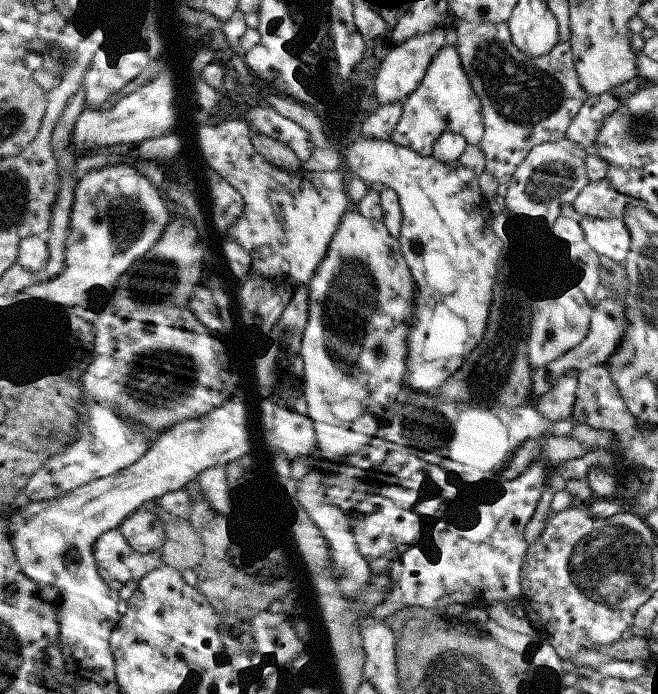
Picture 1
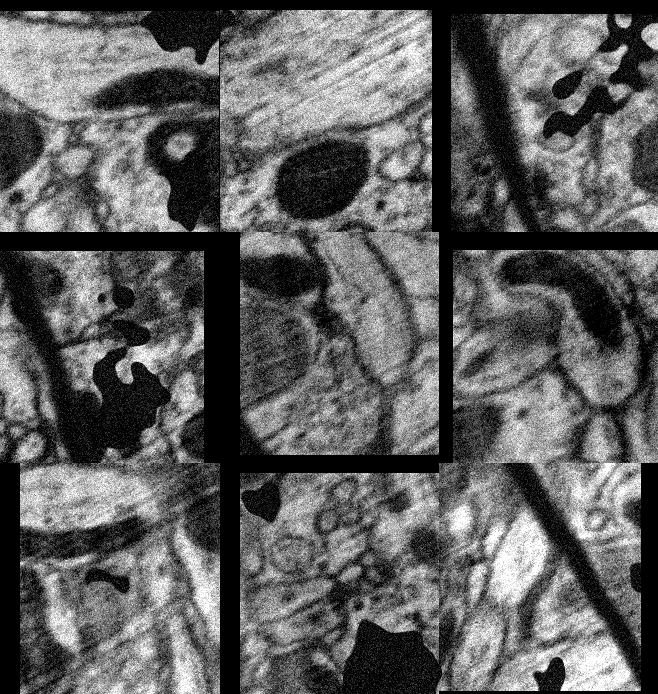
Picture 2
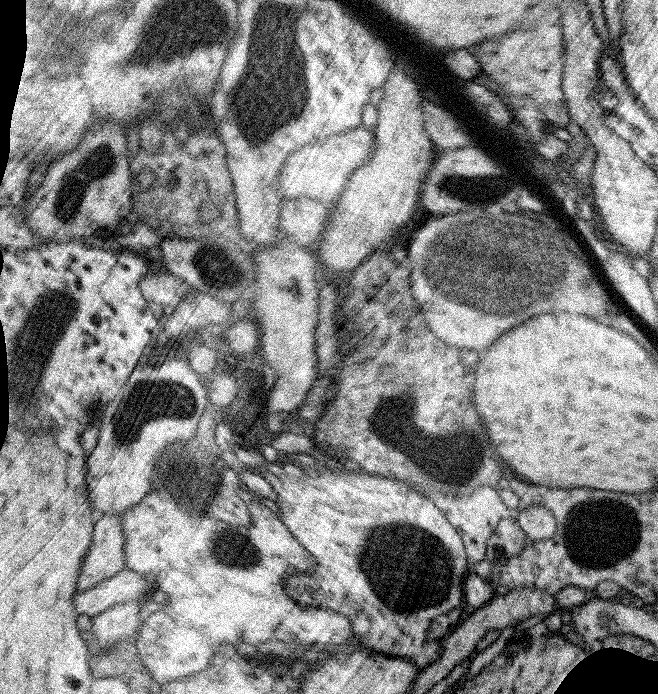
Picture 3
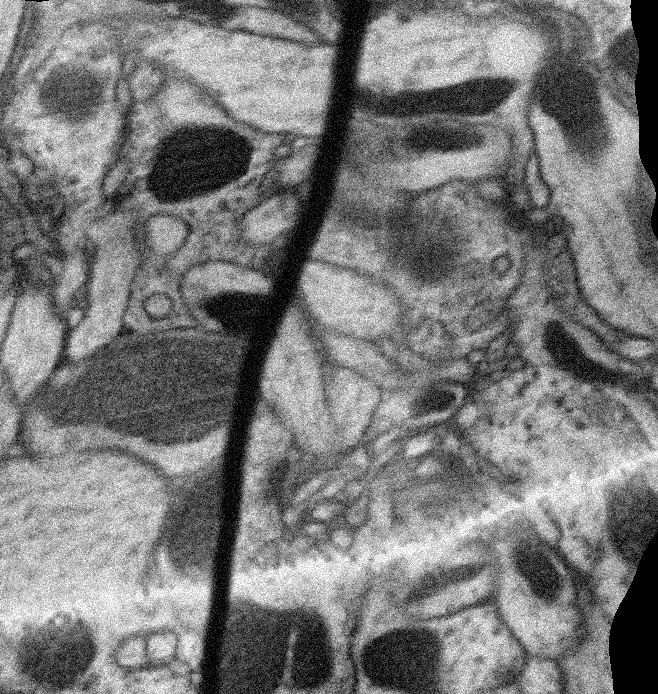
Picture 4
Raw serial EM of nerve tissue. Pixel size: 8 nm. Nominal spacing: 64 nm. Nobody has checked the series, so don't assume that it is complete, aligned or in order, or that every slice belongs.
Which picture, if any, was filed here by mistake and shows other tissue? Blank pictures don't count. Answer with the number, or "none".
1

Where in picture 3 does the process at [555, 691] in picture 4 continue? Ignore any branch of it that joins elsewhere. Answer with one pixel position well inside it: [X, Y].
[104, 560]

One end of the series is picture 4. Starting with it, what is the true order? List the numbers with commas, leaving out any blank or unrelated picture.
4, 2, 3

